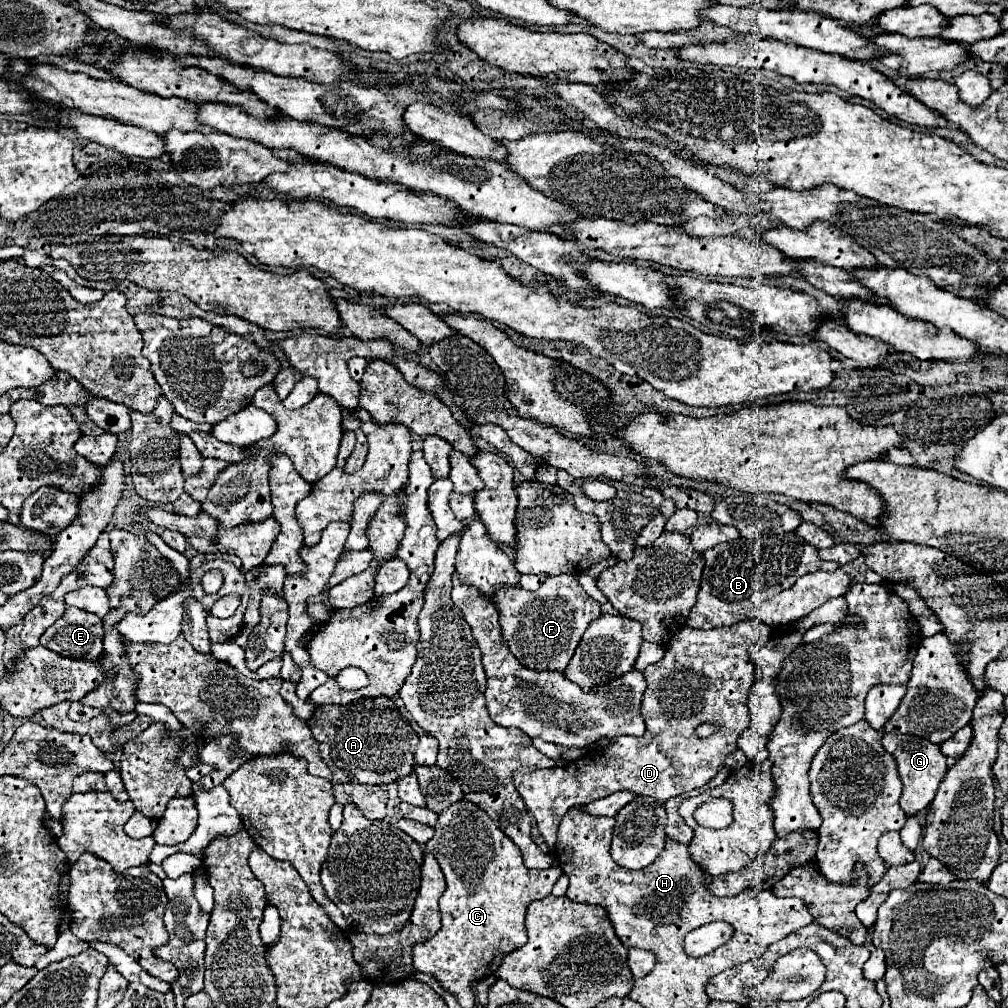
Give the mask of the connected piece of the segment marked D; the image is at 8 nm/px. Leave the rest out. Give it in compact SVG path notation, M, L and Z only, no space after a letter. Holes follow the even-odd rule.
M749 619L735 623L731 627L717 627L709 631L683 627L671 639L671 645L665 649L665 657L659 663L645 667L643 671L643 677L647 681L647 689L641 703L643 719L647 725L643 737L627 737L627 735L615 737L607 747L591 749L583 757L563 767L513 773L513 783L517 787L517 793L523 797L527 809L535 815L539 831L545 837L549 849L555 847L555 835L563 815L575 805L591 803L621 789L633 791L635 795L651 795L665 803L669 797L677 797L685 791L699 789L709 779L713 779L715 773L723 767L725 757L737 749L737 737L749 725L747 697L757 679L749 647L756 645L755 643L769 643L769 641L771 641L771 627L759 619ZM707 721L717 723L719 731L707 739L699 739L695 735L695 727Z

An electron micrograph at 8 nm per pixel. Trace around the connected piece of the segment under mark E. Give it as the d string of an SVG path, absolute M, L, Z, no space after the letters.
M67 607L65 615L41 635L41 645L75 659L99 659L103 653L103 621L77 607Z

